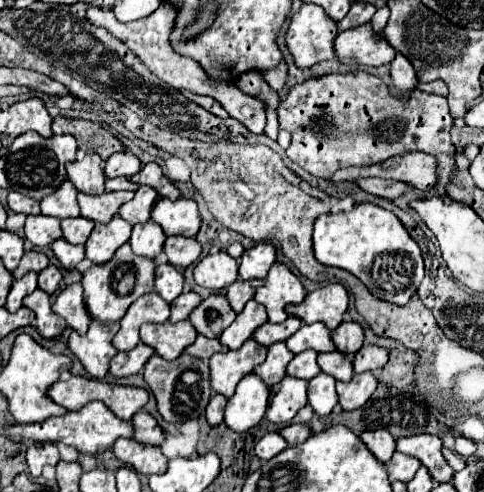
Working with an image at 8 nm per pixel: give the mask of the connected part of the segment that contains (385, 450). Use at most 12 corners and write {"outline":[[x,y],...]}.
{"outline":[[369,431],[361,441],[377,461],[387,463],[395,453],[389,431]]}

